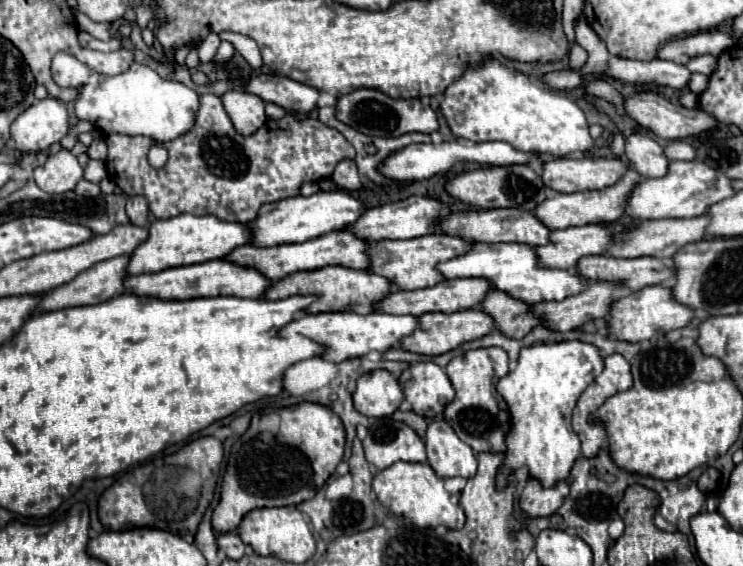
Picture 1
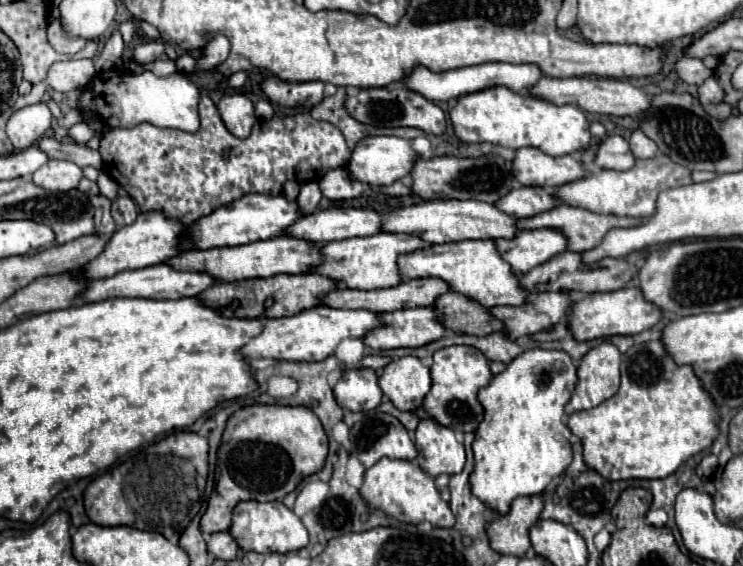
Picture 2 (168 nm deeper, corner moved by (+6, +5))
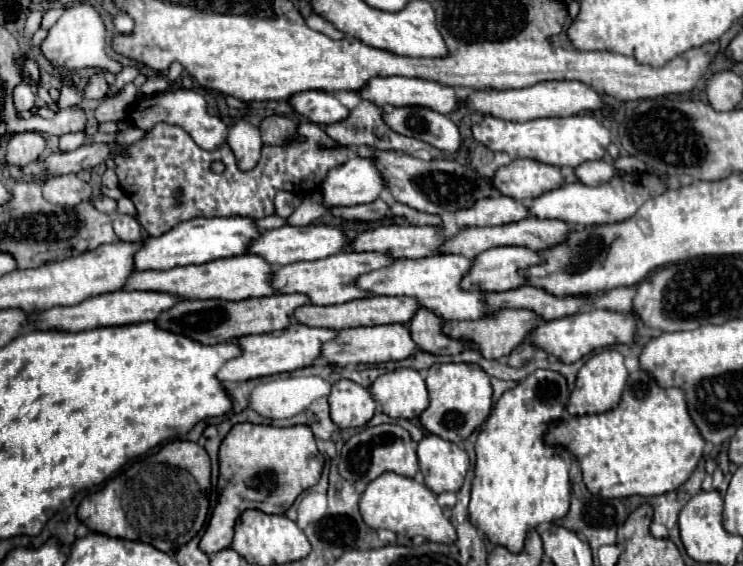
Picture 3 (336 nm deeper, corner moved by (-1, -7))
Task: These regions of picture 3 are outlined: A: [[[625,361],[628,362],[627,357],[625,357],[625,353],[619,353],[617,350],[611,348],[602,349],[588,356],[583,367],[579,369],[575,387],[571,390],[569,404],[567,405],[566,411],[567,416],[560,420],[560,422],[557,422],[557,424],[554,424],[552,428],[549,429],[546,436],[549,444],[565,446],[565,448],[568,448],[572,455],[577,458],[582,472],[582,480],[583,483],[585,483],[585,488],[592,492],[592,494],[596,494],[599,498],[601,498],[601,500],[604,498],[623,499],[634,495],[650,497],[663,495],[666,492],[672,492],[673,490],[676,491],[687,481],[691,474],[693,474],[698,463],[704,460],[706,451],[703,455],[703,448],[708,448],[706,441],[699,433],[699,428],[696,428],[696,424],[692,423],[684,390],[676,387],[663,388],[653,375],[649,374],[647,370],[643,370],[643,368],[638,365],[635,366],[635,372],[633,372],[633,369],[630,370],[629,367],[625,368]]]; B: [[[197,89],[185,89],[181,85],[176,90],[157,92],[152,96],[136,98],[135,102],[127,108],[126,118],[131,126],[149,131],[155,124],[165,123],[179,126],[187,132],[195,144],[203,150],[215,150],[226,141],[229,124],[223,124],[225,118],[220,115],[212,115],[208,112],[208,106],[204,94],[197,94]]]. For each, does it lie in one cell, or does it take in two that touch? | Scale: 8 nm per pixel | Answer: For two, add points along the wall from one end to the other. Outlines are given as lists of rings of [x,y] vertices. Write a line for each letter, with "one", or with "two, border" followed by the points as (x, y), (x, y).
A: two, border (629, 369), (623, 391), (615, 407), (601, 413), (567, 416)
B: one

